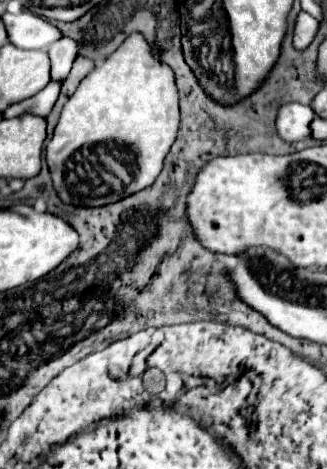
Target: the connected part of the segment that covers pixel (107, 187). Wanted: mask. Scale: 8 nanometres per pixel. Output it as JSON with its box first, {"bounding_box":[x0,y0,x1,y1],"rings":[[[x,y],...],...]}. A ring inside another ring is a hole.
{"bounding_box":[46,32,180,206],"rings":[[[132,32],[102,66],[96,66],[80,82],[64,104],[54,138],[46,146],[46,162],[62,202],[74,206],[102,206],[150,186],[158,178],[164,156],[176,140],[180,126],[178,102],[172,68],[154,54],[154,46],[146,42],[140,32]],[[112,140],[116,140],[116,144],[128,144],[128,148],[134,150],[128,152],[128,164],[124,162],[130,176],[116,176],[110,166],[90,160],[98,156],[102,142]]]}

